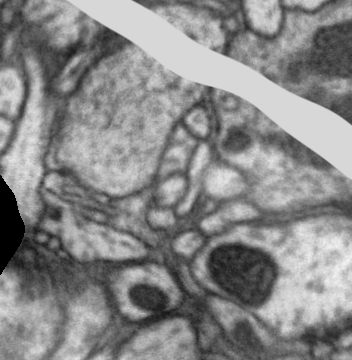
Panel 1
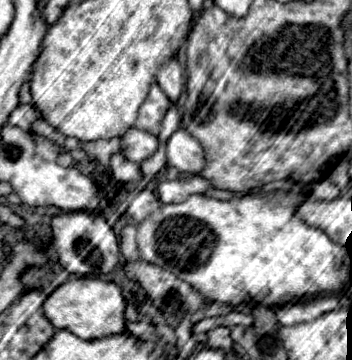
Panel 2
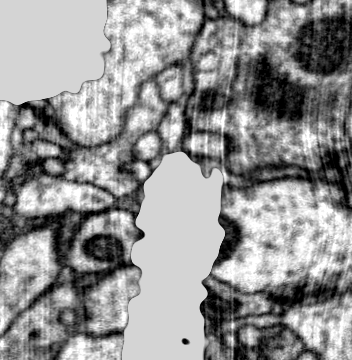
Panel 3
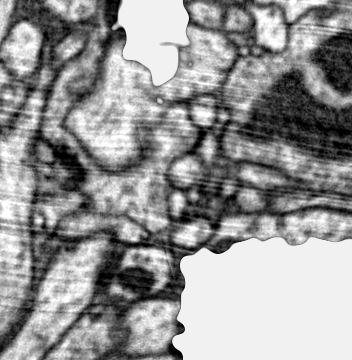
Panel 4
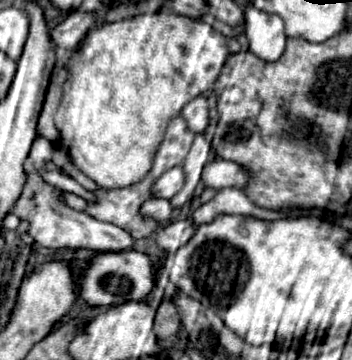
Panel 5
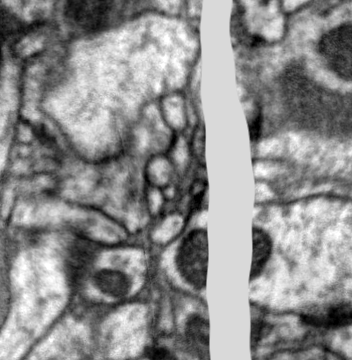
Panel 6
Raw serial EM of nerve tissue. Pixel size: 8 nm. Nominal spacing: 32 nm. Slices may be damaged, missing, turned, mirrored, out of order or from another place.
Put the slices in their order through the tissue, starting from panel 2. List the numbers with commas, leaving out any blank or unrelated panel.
2, 1, 5, 3, 6, 4

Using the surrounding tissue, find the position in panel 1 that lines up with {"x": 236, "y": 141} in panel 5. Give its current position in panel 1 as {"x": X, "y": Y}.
{"x": 239, "y": 148}

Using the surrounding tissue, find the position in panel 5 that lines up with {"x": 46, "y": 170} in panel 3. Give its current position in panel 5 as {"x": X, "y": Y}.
{"x": 62, "y": 202}

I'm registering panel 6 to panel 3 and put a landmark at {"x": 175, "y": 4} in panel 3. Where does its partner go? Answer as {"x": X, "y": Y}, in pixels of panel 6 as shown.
{"x": 174, "y": 32}

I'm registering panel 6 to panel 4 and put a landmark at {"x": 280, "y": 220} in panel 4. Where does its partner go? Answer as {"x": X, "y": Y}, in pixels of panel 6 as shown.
{"x": 286, "y": 208}

